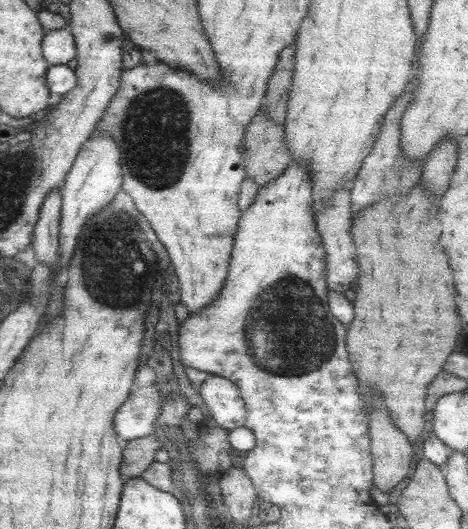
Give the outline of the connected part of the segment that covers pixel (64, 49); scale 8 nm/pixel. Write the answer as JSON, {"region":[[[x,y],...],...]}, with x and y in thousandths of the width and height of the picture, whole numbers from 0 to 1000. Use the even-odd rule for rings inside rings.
{"region":[[[103,57],[90,72],[90,106],[103,117],[103,125],[141,125],[145,113],[162,106],[158,68],[137,57]]]}

